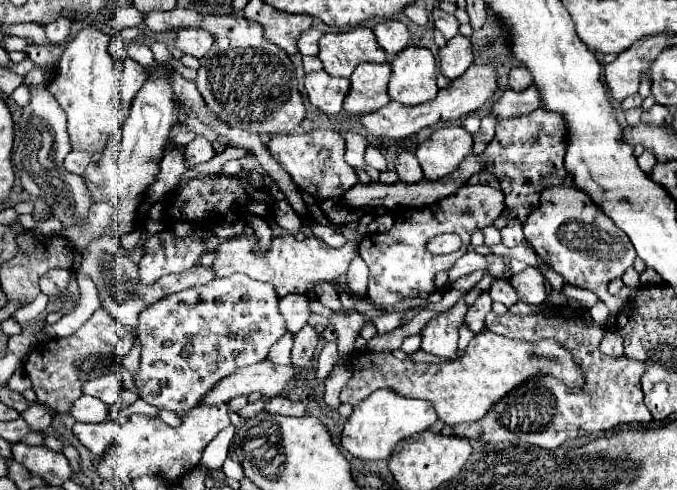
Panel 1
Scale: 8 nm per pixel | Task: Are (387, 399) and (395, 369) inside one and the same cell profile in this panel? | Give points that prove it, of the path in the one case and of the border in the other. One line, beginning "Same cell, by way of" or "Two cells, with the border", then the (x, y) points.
Two cells, with the border (354, 406), (360, 404), (372, 392), (380, 388), (389, 388), (406, 395), (408, 398), (429, 400), (438, 413), (439, 422)

